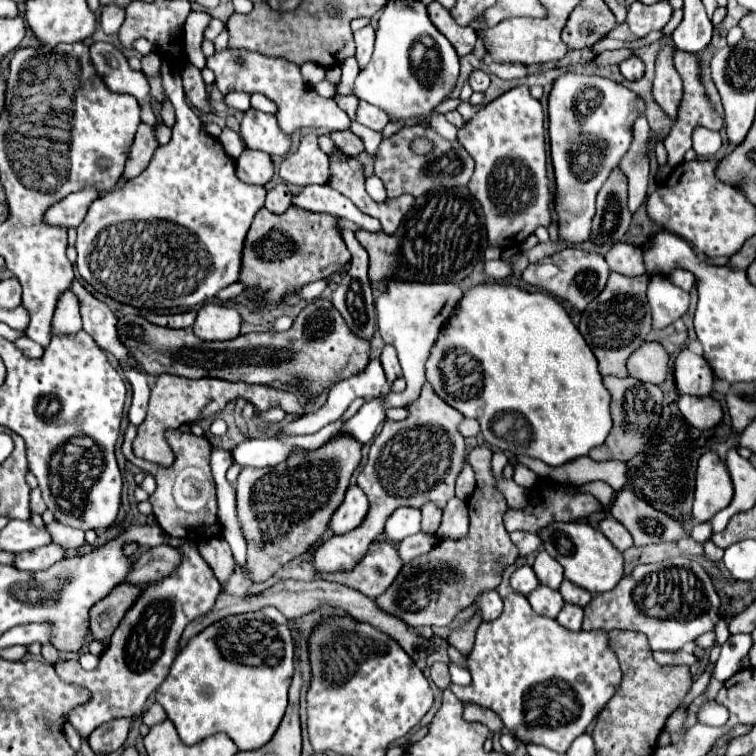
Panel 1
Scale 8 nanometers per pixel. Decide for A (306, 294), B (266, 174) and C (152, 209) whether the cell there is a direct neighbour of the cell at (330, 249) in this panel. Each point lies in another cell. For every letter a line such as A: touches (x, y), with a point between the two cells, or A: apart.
A: touches (309, 283)
B: apart
C: touches (244, 242)

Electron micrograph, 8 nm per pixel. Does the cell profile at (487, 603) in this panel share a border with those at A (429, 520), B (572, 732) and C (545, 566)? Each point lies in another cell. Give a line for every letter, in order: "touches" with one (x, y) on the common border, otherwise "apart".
A: apart
B: touches (499, 615)
C: apart

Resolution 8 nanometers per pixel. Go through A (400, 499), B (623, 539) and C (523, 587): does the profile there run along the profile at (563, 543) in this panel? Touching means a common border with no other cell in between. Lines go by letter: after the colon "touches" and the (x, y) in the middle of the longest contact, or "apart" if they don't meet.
A: apart
B: touches (609, 540)
C: apart

